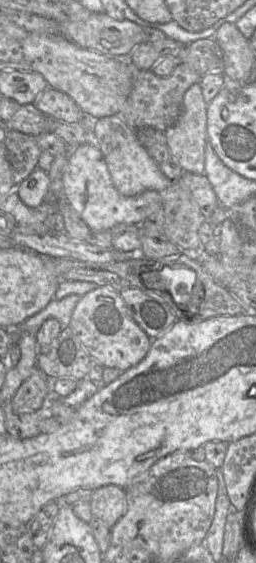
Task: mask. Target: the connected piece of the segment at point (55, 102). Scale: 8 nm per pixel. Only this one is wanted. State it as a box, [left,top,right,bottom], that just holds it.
[32,88,83,123]

